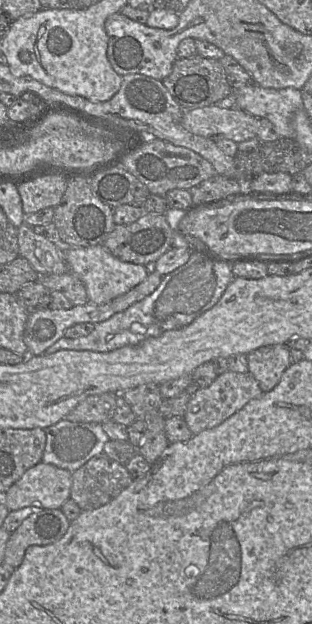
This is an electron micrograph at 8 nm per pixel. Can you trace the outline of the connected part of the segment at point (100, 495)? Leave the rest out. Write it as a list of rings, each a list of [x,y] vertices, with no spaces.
[[[101,453],[72,473],[70,499],[82,511],[93,510],[109,503],[133,480],[124,465]]]

